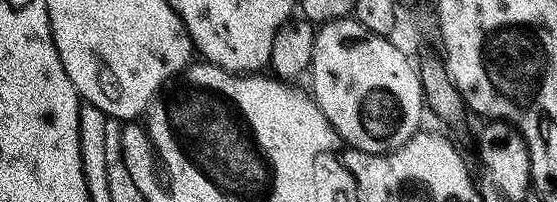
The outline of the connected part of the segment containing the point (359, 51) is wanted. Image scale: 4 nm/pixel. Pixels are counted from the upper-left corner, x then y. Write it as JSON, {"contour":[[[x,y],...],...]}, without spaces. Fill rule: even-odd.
{"contour":[[[353,18],[328,21],[314,33],[314,49],[308,69],[310,84],[314,87],[312,99],[318,103],[324,118],[328,118],[330,125],[338,132],[339,141],[362,152],[393,152],[411,140],[414,133],[423,127],[424,101],[418,68],[392,41],[372,34]]]}

